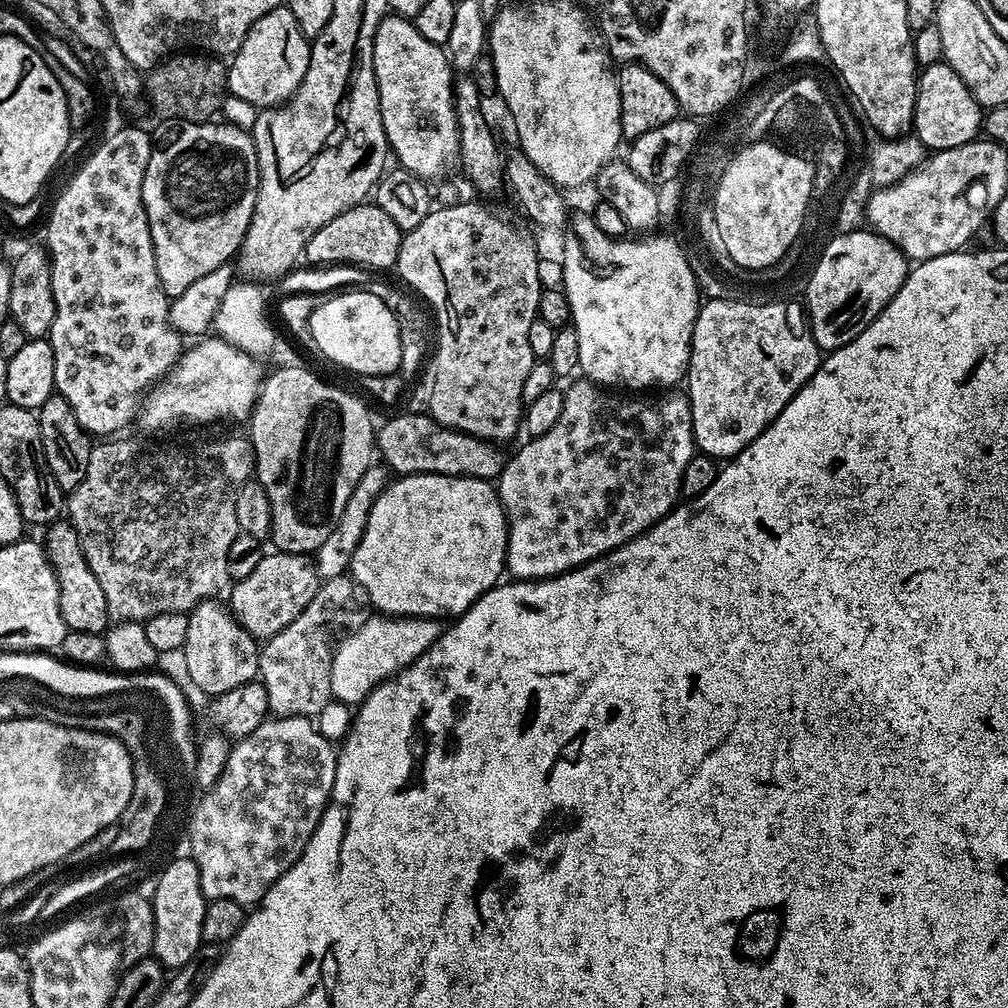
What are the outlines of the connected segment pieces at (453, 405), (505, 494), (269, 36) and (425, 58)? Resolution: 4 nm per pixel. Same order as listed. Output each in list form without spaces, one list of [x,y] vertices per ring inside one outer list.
[[[476,200],[459,202],[444,207],[433,207],[432,213],[414,230],[403,233],[400,241],[400,253],[396,259],[395,271],[432,307],[436,315],[436,353],[432,356],[432,381],[428,384],[428,408],[427,415],[431,416],[436,423],[443,428],[451,428],[463,432],[481,442],[504,442],[500,440],[512,440],[522,428],[522,417],[526,407],[524,402],[524,387],[526,377],[530,375],[533,364],[537,363],[535,354],[530,350],[530,322],[538,317],[538,298],[542,291],[540,284],[540,256],[536,253],[536,244],[528,232],[523,232],[516,224],[503,220],[488,204],[479,204]]]
[[[576,378],[569,384],[572,385],[564,392],[562,415],[558,417],[558,422],[554,422],[553,428],[546,430],[546,434],[531,437],[527,441],[529,444],[522,445],[513,456],[511,453],[498,477],[500,501],[508,519],[508,553],[504,563],[507,575],[513,581],[548,580],[551,576],[560,576],[564,572],[569,572],[571,568],[580,568],[591,560],[596,560],[599,556],[613,552],[618,546],[630,542],[634,537],[648,531],[663,516],[667,516],[681,499],[682,474],[686,470],[690,458],[697,451],[696,440],[692,436],[692,407],[683,391],[672,390],[667,394],[657,395],[660,396],[657,400],[644,400],[648,398],[619,400],[616,397],[619,395],[609,394],[603,387],[593,384],[590,380]]]
[[[287,6],[262,14],[246,34],[242,46],[227,65],[228,92],[250,102],[256,109],[274,108],[291,100],[298,90],[310,62],[309,37],[298,30],[298,18],[290,14]]]
[[[389,14],[374,34],[373,68],[378,98],[381,100],[382,126],[386,130],[388,146],[399,167],[412,172],[425,182],[439,181],[446,172],[457,171],[460,163],[458,122],[454,99],[454,69],[443,47],[418,34],[411,19]]]

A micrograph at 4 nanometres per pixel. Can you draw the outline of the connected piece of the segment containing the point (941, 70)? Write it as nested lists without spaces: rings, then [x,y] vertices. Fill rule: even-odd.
[[[946,63],[927,65],[916,81],[916,109],[912,119],[914,135],[924,143],[925,149],[939,150],[962,146],[977,139],[982,132],[982,109],[970,94],[966,82],[954,74]]]

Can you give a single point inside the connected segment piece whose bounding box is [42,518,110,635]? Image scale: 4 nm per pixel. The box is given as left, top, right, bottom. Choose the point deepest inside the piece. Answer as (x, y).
(83, 605)

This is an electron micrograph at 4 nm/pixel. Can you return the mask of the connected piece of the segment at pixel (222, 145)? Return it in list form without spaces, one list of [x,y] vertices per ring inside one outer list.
[[[205,122],[203,124],[177,123],[164,136],[164,141],[157,143],[150,154],[150,162],[146,166],[146,178],[142,178],[142,202],[146,210],[146,218],[150,226],[150,238],[154,246],[154,258],[156,259],[156,269],[162,290],[168,297],[182,294],[182,290],[187,290],[193,282],[198,282],[198,278],[203,278],[210,274],[210,270],[218,270],[218,266],[229,263],[239,253],[240,244],[244,241],[246,230],[250,226],[250,218],[254,214],[256,205],[256,191],[260,175],[258,174],[258,154],[252,141],[251,135],[245,129],[234,126],[227,122]]]

